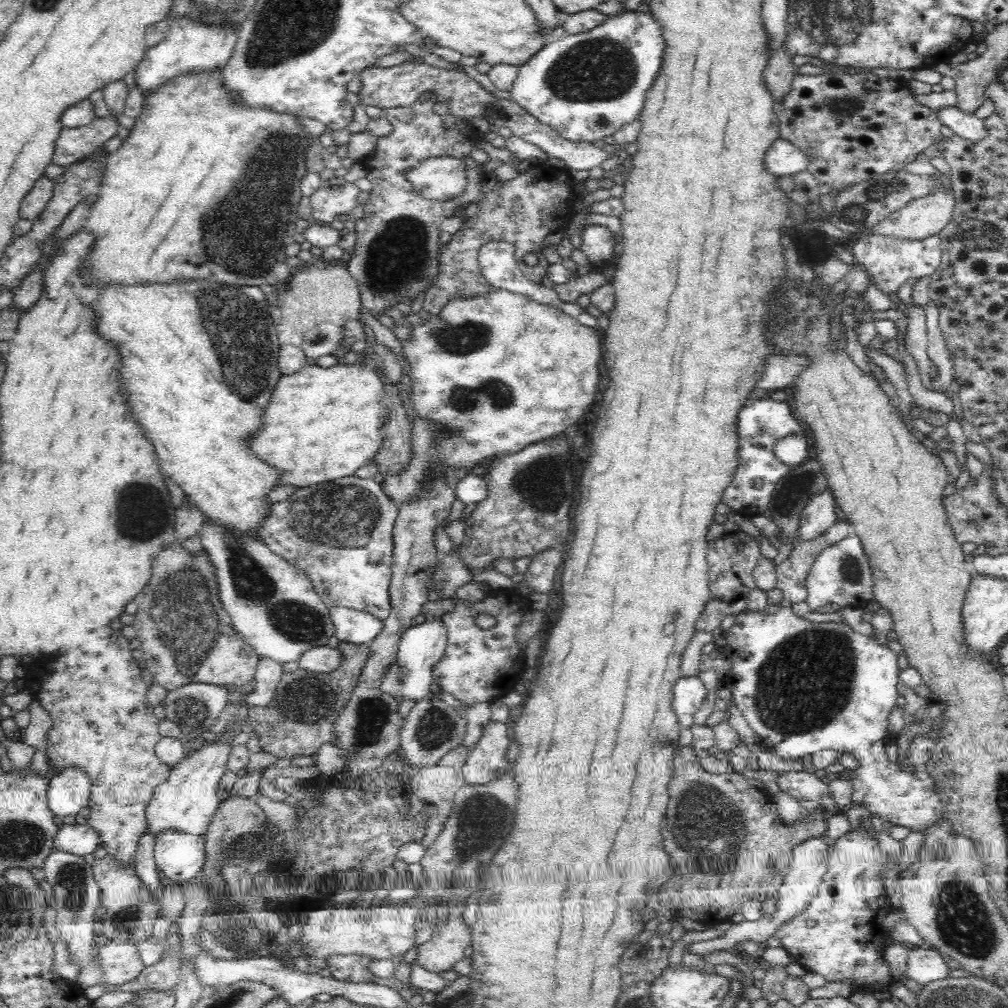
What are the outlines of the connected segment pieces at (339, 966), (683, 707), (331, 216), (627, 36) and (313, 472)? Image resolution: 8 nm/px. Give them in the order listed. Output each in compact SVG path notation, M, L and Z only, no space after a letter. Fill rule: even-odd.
M362 954L338 955L326 957L326 968L332 979L342 983L374 984L376 979L368 969L373 962L372 957Z
M681 676L673 686L672 706L681 728L694 726L693 714L706 698L706 688L699 676Z
M331 178L311 197L311 216L316 224L330 225L341 214L348 215L356 206L359 189L344 179Z
M627 10L619 15L608 16L600 26L592 30L547 43L518 69L511 90L512 98L567 141L593 143L610 136L625 124L630 124L642 112L646 90L652 86L661 69L665 46L660 28L660 23L650 12L643 14Z
M337 363L324 368L306 364L298 372L279 378L270 403L266 405L266 414L263 414L262 430L246 446L260 461L268 462L282 472L282 480L276 485L292 484L301 489L352 476L368 462L374 463L380 444L384 444L382 424L388 410L382 404L382 398L386 398L386 388L374 365Z

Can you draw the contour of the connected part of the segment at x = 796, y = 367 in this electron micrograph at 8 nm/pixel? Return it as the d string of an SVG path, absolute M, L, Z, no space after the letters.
M781 353L770 355L755 386L782 396L783 388L790 387L795 377L806 368L807 364L806 356L786 356Z

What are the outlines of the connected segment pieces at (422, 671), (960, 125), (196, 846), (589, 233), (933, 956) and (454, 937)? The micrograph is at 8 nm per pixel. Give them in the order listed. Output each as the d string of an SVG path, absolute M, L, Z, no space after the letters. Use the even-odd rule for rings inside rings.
M440 618L425 620L424 624L409 627L399 639L399 651L395 662L387 668L380 682L383 692L390 694L398 701L410 700L410 698L421 701L422 698L428 697L430 686L432 686L432 668L440 660L446 646L446 640L447 628ZM414 632L418 632L418 636L420 636L422 650L414 650L414 642L416 642Z
M956 105L943 106L934 112L944 126L948 126L955 134L970 142L976 142L986 136L982 119L978 119L974 113L964 112Z
M168 829L155 837L153 850L160 871L172 881L190 881L205 864L202 835Z
M590 224L580 227L581 251L588 257L590 262L600 264L607 270L612 270L607 262L612 254L614 237L603 225Z
M916 947L908 953L907 975L914 982L925 985L951 976L945 956L933 948Z
M450 908L448 922L437 921L438 930L431 940L418 948L416 962L432 974L440 974L454 968L456 962L468 955L472 934L462 924L462 908Z

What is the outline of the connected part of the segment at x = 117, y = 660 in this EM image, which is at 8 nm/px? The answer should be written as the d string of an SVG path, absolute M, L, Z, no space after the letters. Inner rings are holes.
M108 626L104 628L98 628L98 630L92 630L90 634L86 634L84 638L84 644L80 644L78 648L70 648L70 650L58 650L58 654L48 654L46 658L36 658L34 662L28 663L25 667L23 677L21 677L18 682L22 689L27 690L32 693L33 698L38 700L42 708L48 712L50 718L52 719L53 725L48 733L48 758L52 760L54 764L54 770L56 772L62 772L64 769L68 768L80 768L83 772L88 774L91 780L91 795L89 798L90 810L92 810L92 818L87 819L87 824L90 825L92 830L97 831L98 838L101 839L101 844L103 848L106 848L106 852L111 854L115 861L119 865L124 866L124 869L129 867L135 867L134 854L136 852L136 846L138 846L138 840L140 840L140 834L147 828L147 818L146 818L146 807L149 805L150 799L154 794L155 788L166 782L169 776L168 766L166 766L155 753L155 746L161 739L161 734L159 733L159 720L158 717L153 713L154 707L150 705L150 701L147 698L146 684L142 681L142 673L139 668L139 662L132 657L132 649L128 647L129 639L122 635L120 630L112 630Z

